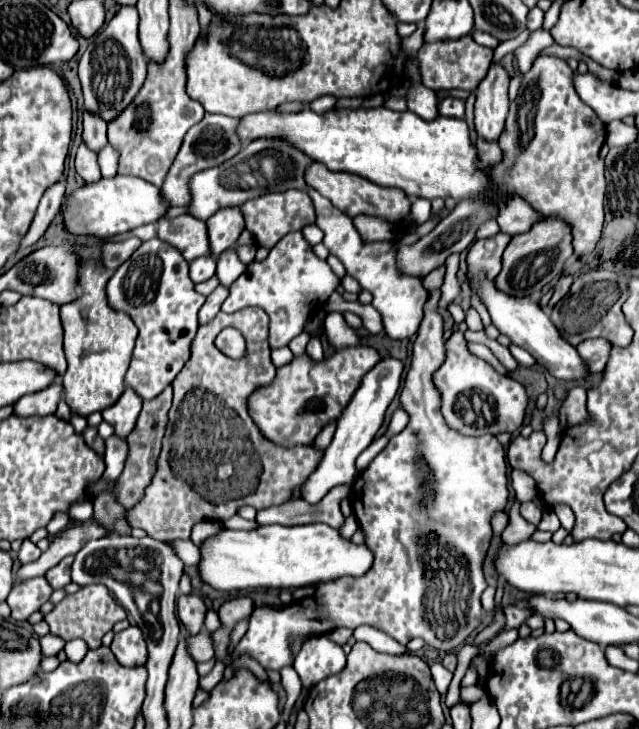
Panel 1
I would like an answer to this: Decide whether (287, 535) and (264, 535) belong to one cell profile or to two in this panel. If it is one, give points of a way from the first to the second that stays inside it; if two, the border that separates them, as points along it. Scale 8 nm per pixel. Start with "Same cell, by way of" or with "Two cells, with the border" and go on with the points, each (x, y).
Same cell, by way of (274, 532)

